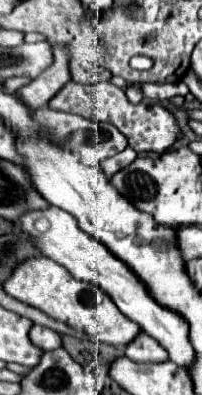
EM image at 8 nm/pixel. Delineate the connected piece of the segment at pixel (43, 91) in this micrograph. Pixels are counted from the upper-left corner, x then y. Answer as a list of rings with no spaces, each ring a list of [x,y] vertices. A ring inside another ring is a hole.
[[[57,44],[57,46],[53,46],[53,56],[55,56],[53,64],[41,76],[37,76],[31,84],[27,84],[19,90],[21,100],[27,106],[31,106],[33,110],[47,106],[47,102],[71,80],[69,48],[63,44]]]

